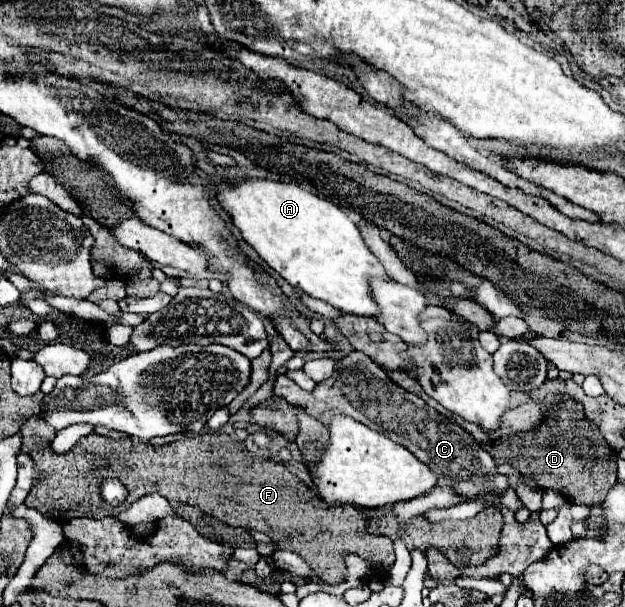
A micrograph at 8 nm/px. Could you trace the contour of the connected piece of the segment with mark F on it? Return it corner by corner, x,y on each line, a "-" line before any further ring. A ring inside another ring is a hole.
222,432
180,438
164,446
152,446
132,438
104,438
88,434
80,438
70,452
56,454
52,448
32,446
30,456
48,472
48,482
40,480
24,504
56,522
68,522
76,516
96,520
116,516
134,500
158,492
166,500
198,506
228,526
244,526
268,534
278,550
300,554
328,584
344,582
344,552
368,558
372,562
372,576
384,576
388,572
388,568
376,566
378,560
388,566
394,562
390,540
368,534
364,530
368,526
368,518
358,508
330,506
286,466
264,456
254,456
246,450
246,446
234,446
232,438
-
92,454
106,458
108,464
98,468
92,462
-
106,478
118,478
128,488
128,496
120,506
110,506
102,500
100,484

